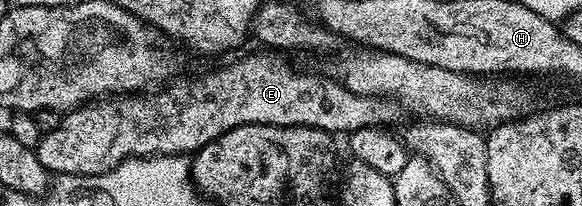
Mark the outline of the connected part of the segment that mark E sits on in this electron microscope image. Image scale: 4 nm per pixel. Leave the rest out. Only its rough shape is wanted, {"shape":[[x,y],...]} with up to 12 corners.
{"shape":[[273,52],[69,110],[51,175],[193,155],[245,125],[331,135],[399,102]]}

